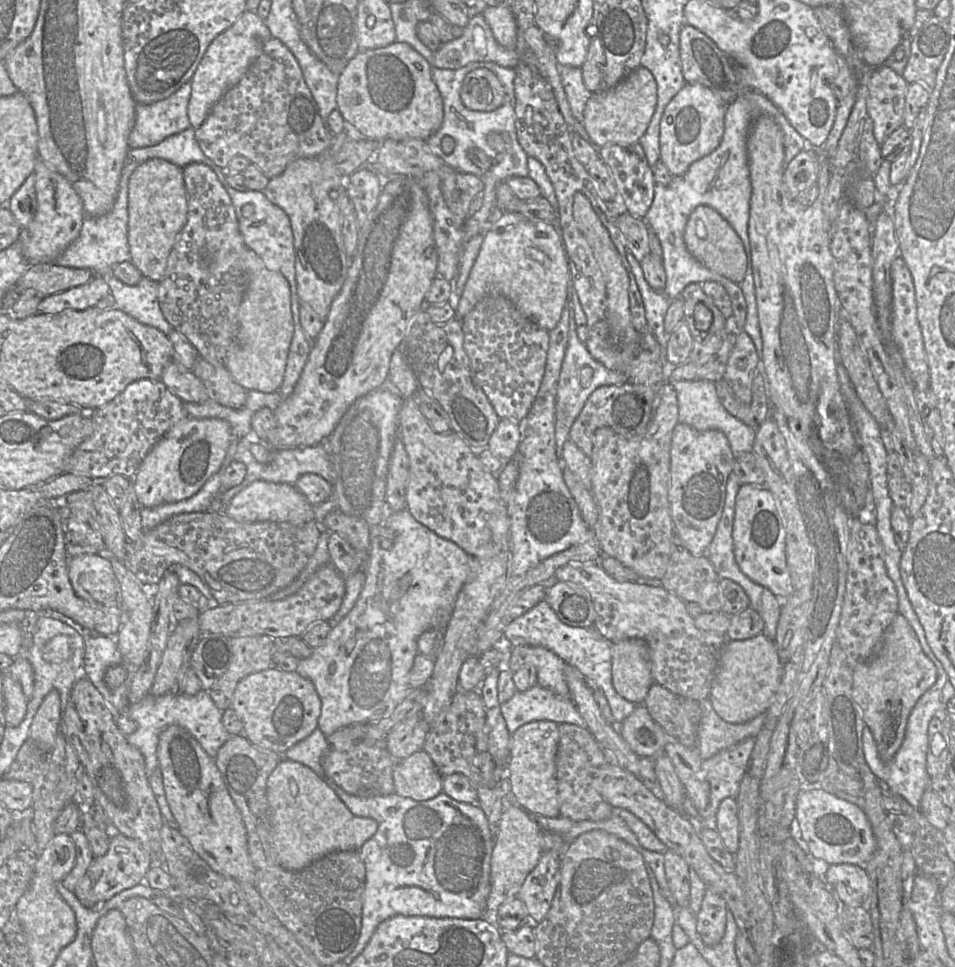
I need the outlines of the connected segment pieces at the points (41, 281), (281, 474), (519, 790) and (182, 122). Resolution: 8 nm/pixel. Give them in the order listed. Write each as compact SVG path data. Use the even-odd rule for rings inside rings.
M53 263L31 264L16 284L18 292L34 291L41 297L88 283L94 273L89 269L58 266Z
M252 434L241 437L236 440L236 453L233 461L242 462L246 466L246 475L243 481L237 487L228 490L222 496L223 505L227 506L232 498L240 491L245 489L251 483L261 480L273 483L287 483L294 485L297 480L306 473L314 473L323 477L326 481L332 483L333 472L328 454L322 444L312 447L295 448L295 449L282 449L272 451L272 460L265 464L258 462L250 451L251 443L257 440Z
M551 721L527 723L511 736L508 764L510 794L515 803L530 815L547 818L560 816L560 797L556 778L558 744L559 724Z
M187 82L164 100L148 105L137 104L135 109L135 123L128 138L130 149L155 146L167 137L181 133L190 128L188 104L191 92L191 82Z

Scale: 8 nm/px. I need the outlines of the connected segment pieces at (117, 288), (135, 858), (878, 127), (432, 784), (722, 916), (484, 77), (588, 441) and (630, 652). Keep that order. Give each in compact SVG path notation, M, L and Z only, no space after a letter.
M103 277L114 296L114 308L120 309L142 324L169 335L173 327L165 319L158 302L157 281L143 277L136 285L128 285L113 277Z
M112 831L111 837L107 852L93 859L74 891L79 902L86 908L92 908L123 890L142 884L153 866L151 853L138 840L126 837L118 831Z
M874 67L869 74L867 115L873 122L873 134L881 146L897 128L903 126L908 83L890 67Z
M420 750L397 761L393 769L394 794L416 801L431 800L442 792L443 777L430 756Z
M707 889L700 911L695 915L697 932L706 945L717 945L723 938L726 928L726 912L726 902L715 892Z
M478 68L464 77L460 99L470 110L491 112L504 103L505 91L493 72Z
M631 383L601 386L589 396L581 413L575 419L569 431L569 439L586 456L591 457L593 435L598 428L609 427L627 439L640 439L647 432L656 408L657 395L645 386Z
M625 639L613 643L612 683L616 692L634 704L643 704L654 684L649 648L640 639Z

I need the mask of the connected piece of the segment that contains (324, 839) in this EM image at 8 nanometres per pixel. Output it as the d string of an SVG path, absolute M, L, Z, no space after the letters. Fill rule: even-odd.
M283 758L268 777L266 795L270 846L277 864L286 870L302 870L334 852L358 851L378 828L375 820L353 815L324 778L299 762Z

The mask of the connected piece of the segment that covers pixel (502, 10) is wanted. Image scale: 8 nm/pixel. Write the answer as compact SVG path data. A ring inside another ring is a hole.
M509 3L489 6L482 15L498 44L507 49L516 47L517 25Z

